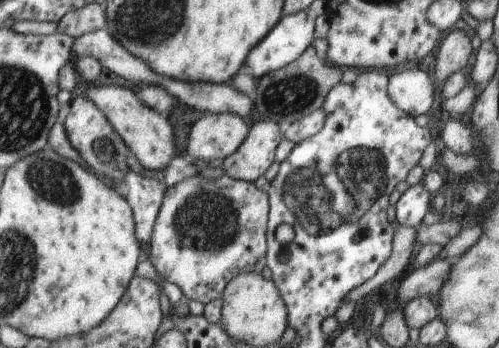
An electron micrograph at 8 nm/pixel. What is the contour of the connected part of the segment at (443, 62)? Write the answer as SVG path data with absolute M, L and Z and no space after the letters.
M454 27L446 38L442 38L437 52L435 70L439 84L455 72L461 72L471 58L471 39L466 32Z

